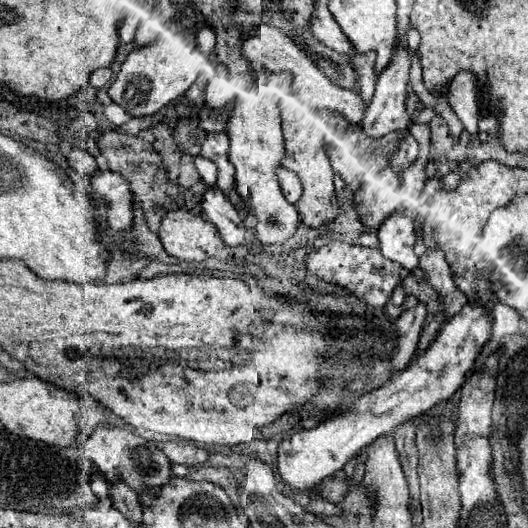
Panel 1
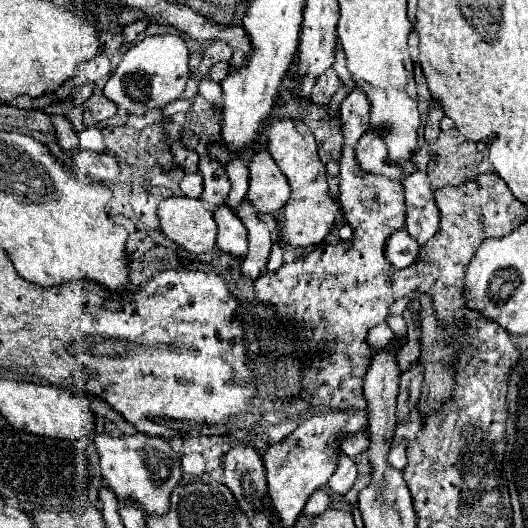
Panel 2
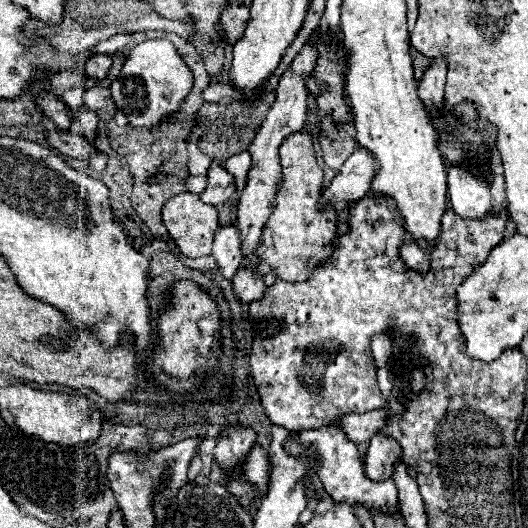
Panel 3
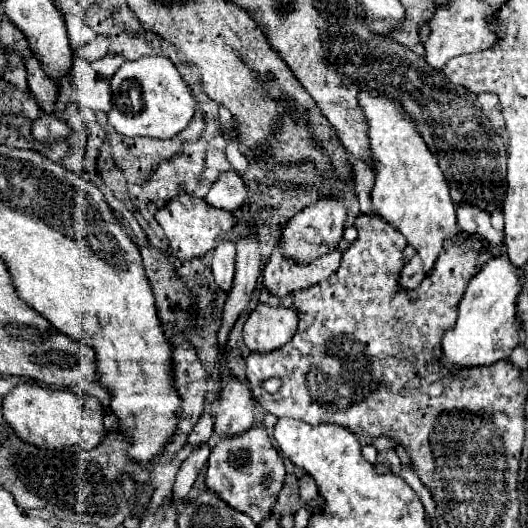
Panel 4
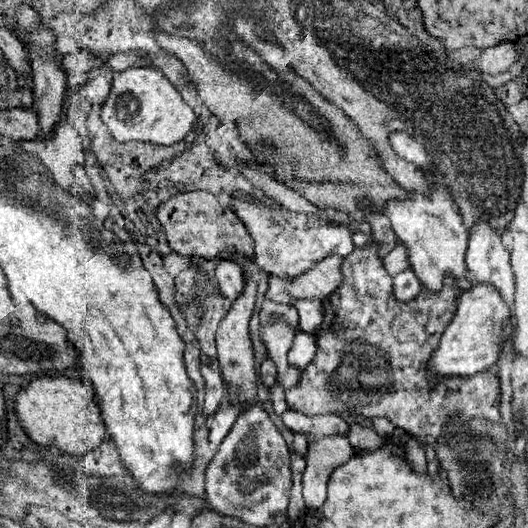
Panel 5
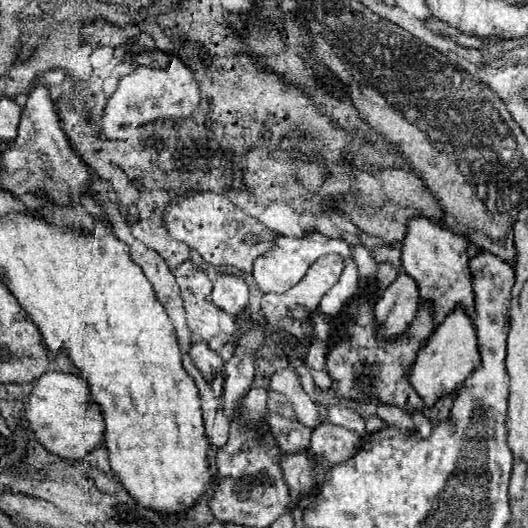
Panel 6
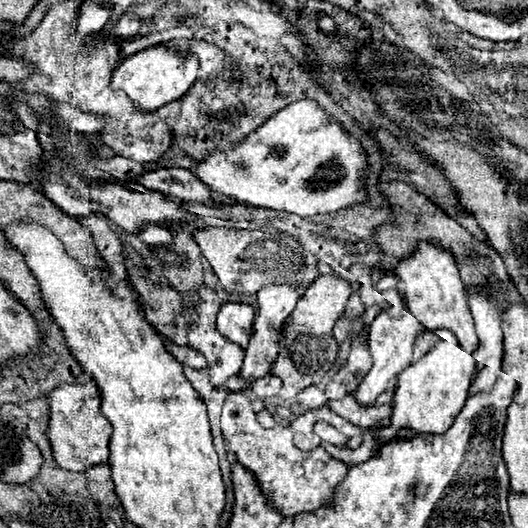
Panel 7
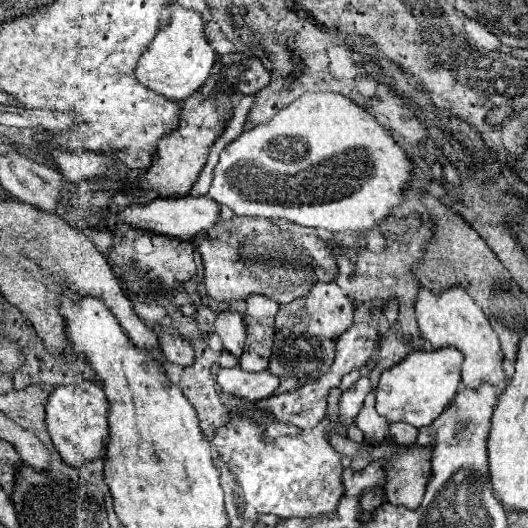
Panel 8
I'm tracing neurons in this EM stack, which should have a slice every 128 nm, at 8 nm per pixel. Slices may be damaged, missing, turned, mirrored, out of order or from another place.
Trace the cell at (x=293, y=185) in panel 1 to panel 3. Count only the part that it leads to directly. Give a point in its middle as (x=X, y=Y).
(x=289, y=112)

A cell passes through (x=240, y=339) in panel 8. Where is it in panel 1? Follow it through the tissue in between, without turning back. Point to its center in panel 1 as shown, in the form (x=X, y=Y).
(x=233, y=227)

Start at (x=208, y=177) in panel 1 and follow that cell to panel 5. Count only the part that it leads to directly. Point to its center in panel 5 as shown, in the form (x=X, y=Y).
(x=287, y=244)

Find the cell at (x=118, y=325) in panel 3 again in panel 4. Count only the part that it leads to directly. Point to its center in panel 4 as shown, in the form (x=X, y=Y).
(x=69, y=259)

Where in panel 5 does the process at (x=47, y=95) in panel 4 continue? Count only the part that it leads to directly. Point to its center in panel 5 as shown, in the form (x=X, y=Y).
(x=7, y=40)

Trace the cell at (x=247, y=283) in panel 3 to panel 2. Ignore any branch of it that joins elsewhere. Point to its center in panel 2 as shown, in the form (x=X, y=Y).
(x=259, y=234)

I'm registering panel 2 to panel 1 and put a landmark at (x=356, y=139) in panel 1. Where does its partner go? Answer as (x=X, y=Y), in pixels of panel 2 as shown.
(x=361, y=147)

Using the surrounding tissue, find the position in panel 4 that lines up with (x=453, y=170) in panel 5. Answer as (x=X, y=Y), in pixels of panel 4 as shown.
(x=448, y=174)

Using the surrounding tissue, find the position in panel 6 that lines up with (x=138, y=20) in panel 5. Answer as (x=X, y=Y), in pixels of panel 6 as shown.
(x=140, y=23)

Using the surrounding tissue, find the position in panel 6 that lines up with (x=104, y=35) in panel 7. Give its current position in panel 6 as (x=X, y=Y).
(x=109, y=46)

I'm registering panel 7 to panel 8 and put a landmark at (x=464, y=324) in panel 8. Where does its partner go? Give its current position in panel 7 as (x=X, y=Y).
(x=456, y=320)

